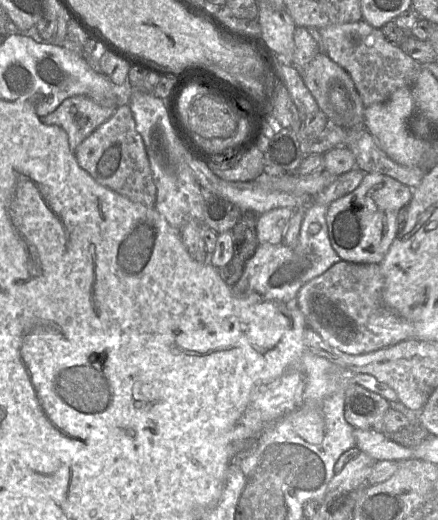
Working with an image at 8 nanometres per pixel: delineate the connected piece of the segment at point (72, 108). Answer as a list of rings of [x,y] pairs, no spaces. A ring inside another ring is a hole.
[[[79,95],[65,99],[58,108],[41,118],[46,125],[57,125],[68,135],[69,147],[75,153],[78,146],[116,111],[104,107],[91,98]]]

